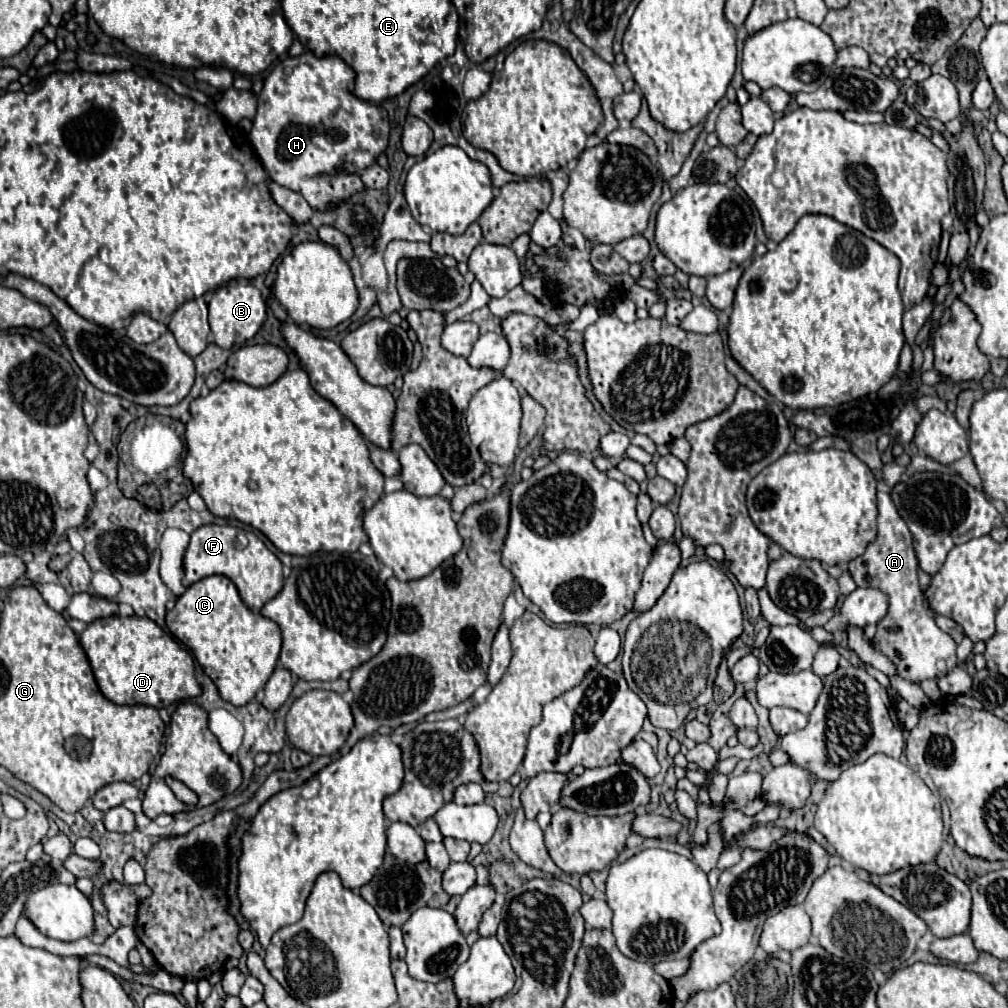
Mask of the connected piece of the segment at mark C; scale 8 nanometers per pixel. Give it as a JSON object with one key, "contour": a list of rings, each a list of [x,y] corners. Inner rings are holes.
{"contour":[[[209,575],[193,585],[189,585],[187,591],[177,599],[175,607],[171,611],[167,611],[165,621],[167,621],[167,629],[173,633],[173,637],[177,637],[185,647],[189,647],[193,651],[197,663],[217,685],[223,701],[229,701],[235,707],[241,707],[255,699],[257,691],[265,687],[265,683],[271,677],[275,663],[279,659],[279,651],[281,651],[279,625],[259,613],[253,613],[241,601],[235,583],[225,575]]]}

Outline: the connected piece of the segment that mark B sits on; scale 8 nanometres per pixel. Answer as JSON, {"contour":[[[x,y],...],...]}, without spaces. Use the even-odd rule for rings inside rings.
{"contour":[[[229,281],[221,285],[213,297],[209,299],[209,325],[211,325],[211,339],[215,345],[223,349],[237,349],[243,347],[263,325],[267,311],[261,291],[245,281]]]}

